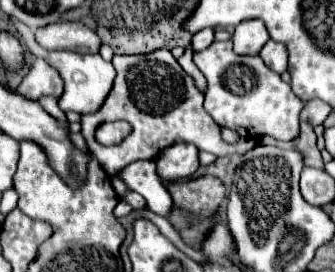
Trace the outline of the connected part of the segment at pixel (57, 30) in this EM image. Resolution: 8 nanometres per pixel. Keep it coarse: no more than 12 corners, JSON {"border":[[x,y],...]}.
{"border":[[82,22],[38,28],[46,50],[96,54],[100,38]]}

